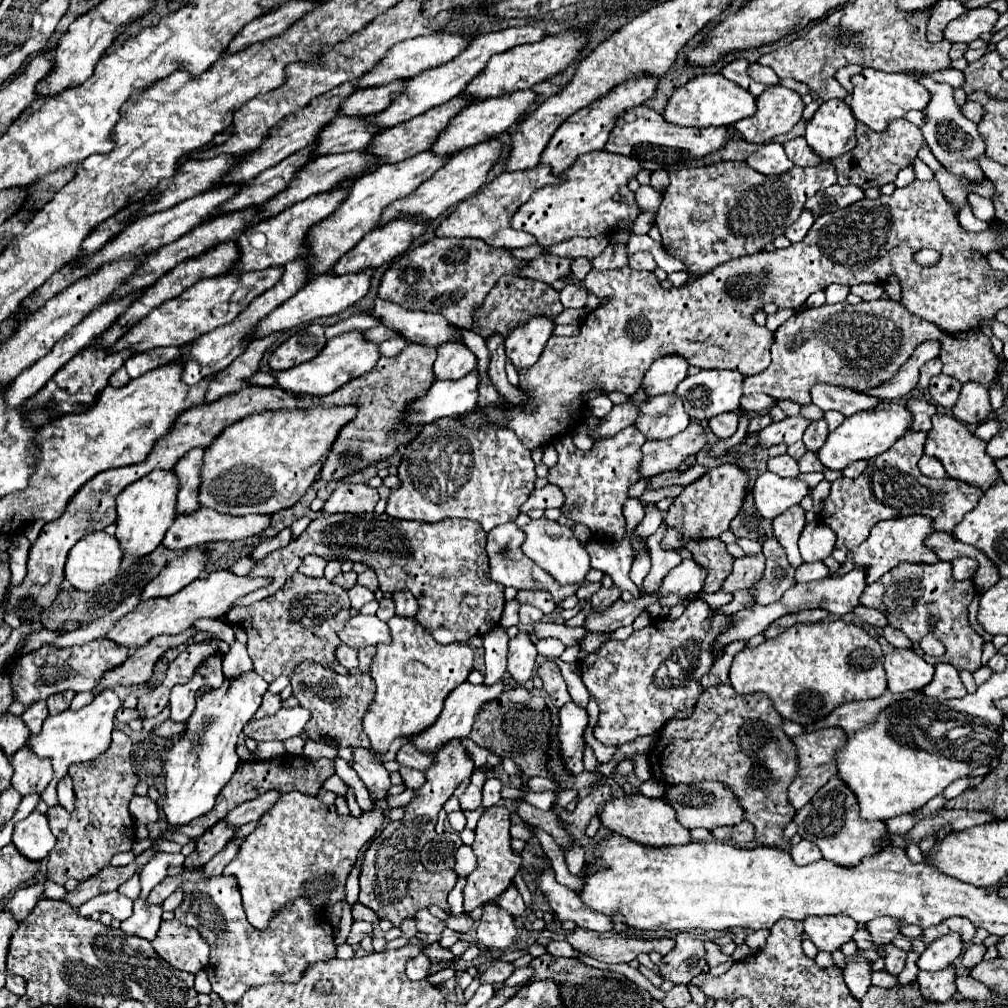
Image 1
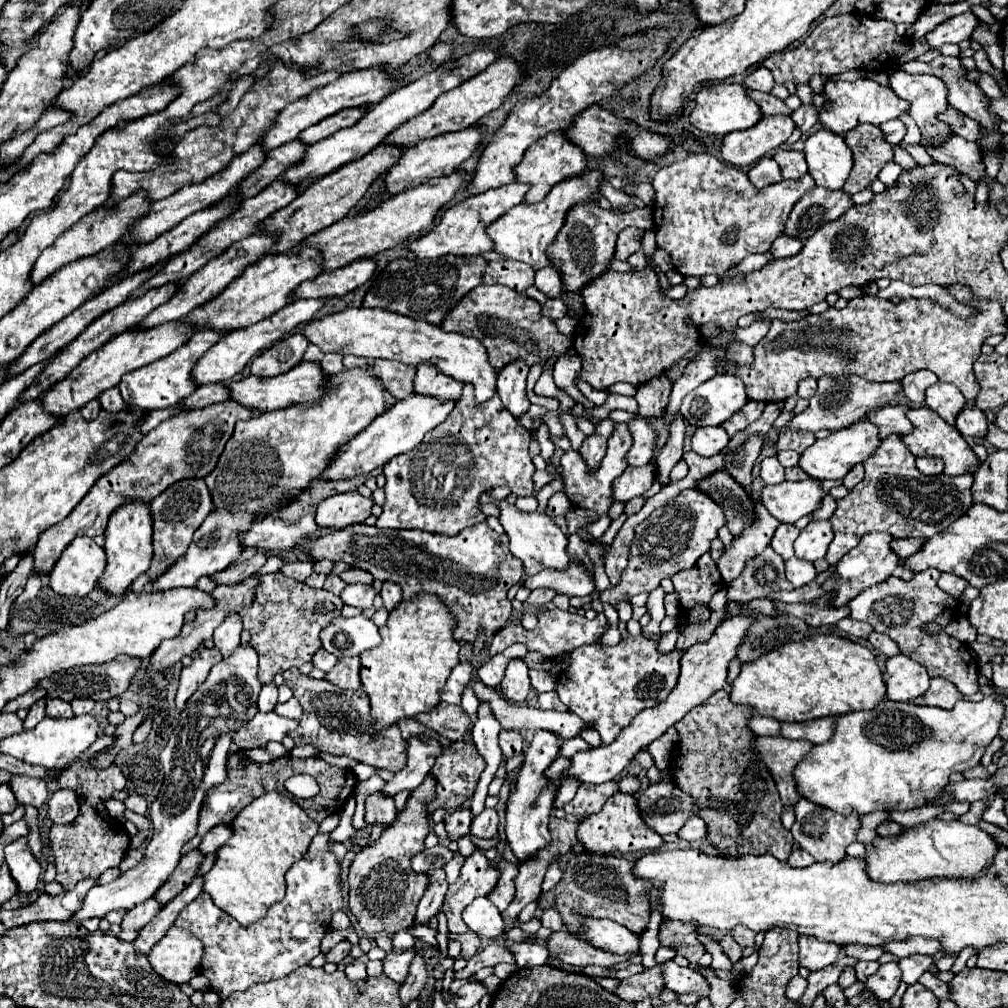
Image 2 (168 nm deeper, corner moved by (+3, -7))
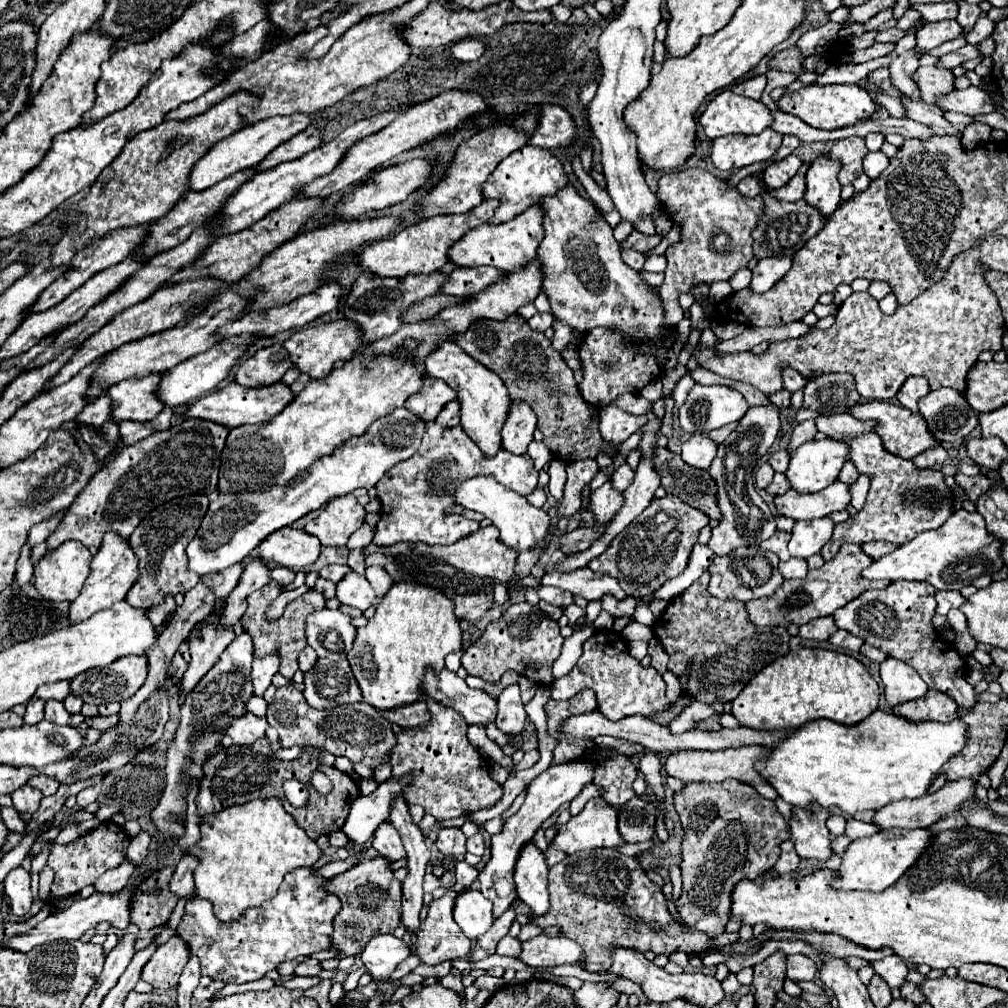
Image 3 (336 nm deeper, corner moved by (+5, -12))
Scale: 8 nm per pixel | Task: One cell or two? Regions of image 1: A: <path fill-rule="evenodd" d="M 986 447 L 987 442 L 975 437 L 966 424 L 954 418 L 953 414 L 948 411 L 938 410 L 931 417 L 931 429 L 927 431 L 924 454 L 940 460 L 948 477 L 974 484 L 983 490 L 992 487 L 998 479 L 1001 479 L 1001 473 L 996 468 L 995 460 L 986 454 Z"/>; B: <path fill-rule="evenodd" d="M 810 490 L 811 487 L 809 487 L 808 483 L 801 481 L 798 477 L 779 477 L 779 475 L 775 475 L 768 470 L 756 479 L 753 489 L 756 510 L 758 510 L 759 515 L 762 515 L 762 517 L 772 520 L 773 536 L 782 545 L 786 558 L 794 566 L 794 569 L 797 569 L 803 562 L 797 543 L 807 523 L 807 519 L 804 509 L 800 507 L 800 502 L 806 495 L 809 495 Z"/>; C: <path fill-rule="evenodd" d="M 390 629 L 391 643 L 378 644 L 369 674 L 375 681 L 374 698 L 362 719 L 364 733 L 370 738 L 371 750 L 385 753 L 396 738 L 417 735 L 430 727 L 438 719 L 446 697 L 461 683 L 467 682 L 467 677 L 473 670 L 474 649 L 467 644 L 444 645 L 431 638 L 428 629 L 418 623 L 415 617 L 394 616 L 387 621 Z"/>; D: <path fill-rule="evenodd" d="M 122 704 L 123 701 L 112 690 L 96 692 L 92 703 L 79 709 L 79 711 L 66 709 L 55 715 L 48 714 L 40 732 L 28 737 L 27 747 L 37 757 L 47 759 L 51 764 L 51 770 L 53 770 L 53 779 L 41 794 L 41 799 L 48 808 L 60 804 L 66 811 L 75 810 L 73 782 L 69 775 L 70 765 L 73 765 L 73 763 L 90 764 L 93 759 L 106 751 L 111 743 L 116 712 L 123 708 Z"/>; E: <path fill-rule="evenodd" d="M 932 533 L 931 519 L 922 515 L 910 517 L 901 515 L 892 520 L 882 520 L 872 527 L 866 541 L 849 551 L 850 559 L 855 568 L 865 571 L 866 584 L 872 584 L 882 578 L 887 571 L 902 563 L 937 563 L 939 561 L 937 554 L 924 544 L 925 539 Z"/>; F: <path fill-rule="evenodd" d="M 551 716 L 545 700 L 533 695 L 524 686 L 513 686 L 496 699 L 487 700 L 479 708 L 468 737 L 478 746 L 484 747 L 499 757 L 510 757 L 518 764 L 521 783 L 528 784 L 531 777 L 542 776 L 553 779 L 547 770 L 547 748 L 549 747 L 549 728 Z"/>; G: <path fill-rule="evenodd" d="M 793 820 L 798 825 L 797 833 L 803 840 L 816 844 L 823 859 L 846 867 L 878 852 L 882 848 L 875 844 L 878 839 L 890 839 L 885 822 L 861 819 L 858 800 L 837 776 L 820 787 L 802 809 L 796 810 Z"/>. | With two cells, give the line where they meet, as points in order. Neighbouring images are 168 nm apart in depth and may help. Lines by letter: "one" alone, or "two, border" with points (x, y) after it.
A: one
B: two, border (799, 506), (791, 506), (772, 520)
C: one
D: two, border (68, 773), (56, 786), (56, 798), (59, 803)
E: one
F: one
G: one

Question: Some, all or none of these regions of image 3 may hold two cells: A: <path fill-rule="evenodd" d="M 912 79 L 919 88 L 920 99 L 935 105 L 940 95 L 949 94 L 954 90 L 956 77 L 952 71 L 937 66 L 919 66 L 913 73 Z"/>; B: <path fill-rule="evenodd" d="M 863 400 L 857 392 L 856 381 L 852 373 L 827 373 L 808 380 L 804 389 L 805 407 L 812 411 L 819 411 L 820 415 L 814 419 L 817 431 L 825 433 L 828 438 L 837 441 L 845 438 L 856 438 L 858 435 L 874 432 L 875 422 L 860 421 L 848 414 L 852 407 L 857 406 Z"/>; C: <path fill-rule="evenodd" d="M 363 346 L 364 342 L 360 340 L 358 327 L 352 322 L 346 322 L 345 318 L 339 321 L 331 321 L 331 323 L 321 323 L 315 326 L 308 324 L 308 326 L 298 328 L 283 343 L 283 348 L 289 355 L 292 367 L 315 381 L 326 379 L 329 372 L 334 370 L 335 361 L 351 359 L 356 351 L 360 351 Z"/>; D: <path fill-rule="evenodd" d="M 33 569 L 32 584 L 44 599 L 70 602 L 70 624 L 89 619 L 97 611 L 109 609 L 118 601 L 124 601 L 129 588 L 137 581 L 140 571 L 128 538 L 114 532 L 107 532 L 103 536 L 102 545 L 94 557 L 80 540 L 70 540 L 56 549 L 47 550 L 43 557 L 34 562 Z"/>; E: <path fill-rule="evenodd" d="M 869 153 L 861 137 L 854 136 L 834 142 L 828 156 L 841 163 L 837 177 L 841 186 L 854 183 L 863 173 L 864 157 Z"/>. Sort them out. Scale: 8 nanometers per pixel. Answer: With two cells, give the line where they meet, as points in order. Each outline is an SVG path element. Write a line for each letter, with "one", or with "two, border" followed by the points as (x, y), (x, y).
A: one
B: two, border (847, 413), (833, 413), (820, 414)
C: one
D: two, border (93, 557), (90, 561), (88, 576), (80, 592), (70, 602)
E: one

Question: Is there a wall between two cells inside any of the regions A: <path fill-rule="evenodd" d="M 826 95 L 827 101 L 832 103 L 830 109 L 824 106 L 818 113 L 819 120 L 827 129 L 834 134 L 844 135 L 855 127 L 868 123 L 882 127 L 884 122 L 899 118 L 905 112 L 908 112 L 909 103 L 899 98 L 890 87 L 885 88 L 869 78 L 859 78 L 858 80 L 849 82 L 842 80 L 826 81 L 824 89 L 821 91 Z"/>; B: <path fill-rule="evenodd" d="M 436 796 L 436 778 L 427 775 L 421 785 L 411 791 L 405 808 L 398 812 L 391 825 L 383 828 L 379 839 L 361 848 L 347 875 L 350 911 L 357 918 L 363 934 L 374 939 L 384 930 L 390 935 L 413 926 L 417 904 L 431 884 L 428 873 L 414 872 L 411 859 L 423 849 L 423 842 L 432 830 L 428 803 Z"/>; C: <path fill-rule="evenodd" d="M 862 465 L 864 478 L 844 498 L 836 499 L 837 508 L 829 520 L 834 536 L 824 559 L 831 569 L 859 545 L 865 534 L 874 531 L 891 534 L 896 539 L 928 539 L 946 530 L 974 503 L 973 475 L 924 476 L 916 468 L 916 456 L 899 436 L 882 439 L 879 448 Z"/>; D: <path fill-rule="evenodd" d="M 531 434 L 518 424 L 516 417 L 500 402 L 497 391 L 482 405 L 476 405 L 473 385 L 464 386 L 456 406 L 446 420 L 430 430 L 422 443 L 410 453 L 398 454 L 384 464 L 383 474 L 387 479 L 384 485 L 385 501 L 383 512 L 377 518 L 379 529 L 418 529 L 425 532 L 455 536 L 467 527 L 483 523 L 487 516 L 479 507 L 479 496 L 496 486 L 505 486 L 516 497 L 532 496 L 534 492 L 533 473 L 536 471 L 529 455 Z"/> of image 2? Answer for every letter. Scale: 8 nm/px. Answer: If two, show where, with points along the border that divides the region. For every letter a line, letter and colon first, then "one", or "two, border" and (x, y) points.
A: one
B: one
C: one
D: one

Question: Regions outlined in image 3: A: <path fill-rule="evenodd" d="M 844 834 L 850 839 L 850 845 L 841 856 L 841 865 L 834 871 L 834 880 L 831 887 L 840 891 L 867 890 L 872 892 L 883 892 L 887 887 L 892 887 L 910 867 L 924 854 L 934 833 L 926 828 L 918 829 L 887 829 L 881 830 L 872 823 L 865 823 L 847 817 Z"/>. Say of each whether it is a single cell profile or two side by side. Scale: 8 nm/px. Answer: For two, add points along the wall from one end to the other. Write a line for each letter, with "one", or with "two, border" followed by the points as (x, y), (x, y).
A: two, border (881, 830), (868, 836), (856, 838), (851, 842)

